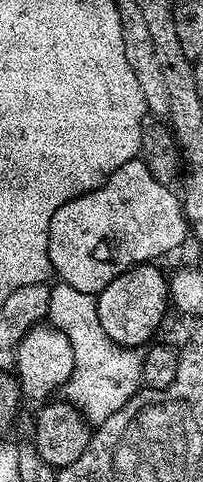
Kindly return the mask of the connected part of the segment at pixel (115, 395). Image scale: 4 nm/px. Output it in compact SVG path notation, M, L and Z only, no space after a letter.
M51 286L50 325L62 330L69 344L73 344L75 367L65 387L66 401L76 406L88 423L109 420L143 386L143 354L130 346L119 346L101 328L95 307L96 295L86 294L72 286Z

